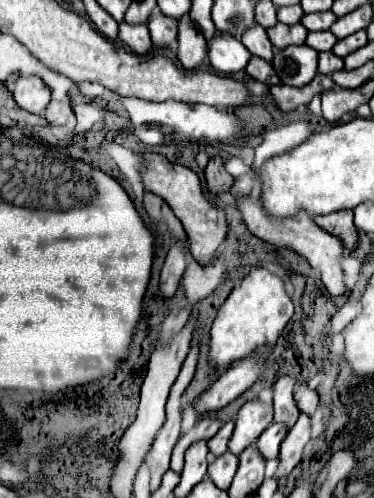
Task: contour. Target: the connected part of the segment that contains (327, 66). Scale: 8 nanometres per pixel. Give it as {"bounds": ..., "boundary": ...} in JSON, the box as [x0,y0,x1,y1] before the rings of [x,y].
{"bounds":[319,52,343,74],"boundary":[[[321,52],[319,54],[319,72],[333,74],[337,70],[343,70],[343,60],[339,56],[335,56],[333,52]]]}

